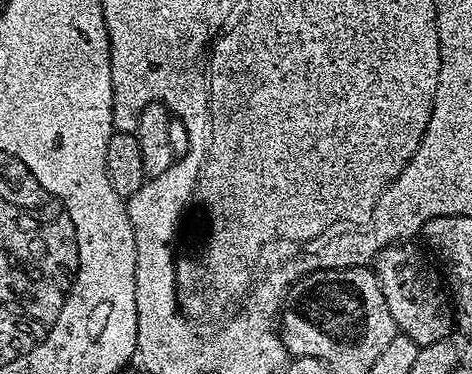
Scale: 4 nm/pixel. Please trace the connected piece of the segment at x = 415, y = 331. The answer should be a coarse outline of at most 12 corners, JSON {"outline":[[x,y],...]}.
{"outline":[[393,243],[376,274],[395,328],[419,348],[455,326],[439,268]]}

